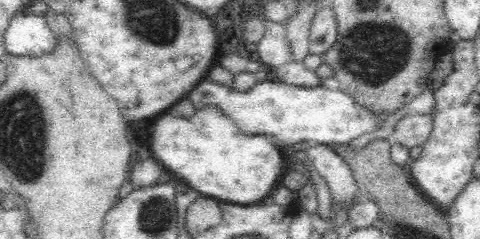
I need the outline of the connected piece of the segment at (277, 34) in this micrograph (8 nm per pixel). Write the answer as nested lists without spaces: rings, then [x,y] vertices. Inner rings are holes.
[[[262,17],[266,30],[264,36],[256,45],[260,60],[264,64],[264,68],[278,68],[283,64],[288,64],[295,60],[291,48],[292,45],[284,31],[284,25],[278,22],[271,22]]]

